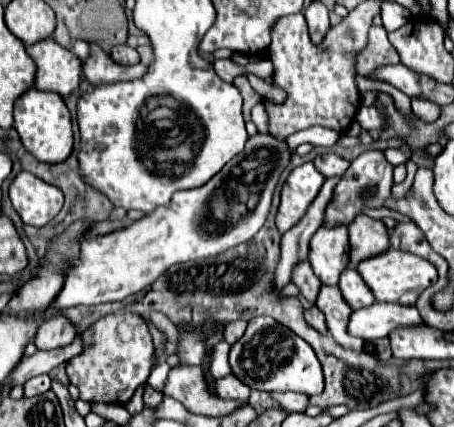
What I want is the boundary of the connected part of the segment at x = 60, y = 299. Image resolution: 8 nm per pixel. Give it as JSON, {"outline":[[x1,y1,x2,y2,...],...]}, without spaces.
{"outline":[[255,135,245,149,233,157,203,187,177,191,171,207,159,207,143,219,109,235,95,235,81,243,79,257,67,261,65,281,51,309,65,311,77,305,99,305,123,301,127,295,149,287,175,263,215,257,235,245,249,241,265,223,273,189,289,163,289,147,273,135]]}

